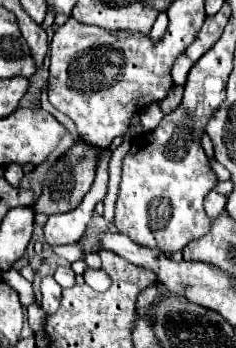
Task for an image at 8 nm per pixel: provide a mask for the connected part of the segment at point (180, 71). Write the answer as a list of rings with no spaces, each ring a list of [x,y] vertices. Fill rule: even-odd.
[[[179,56],[179,58],[175,60],[173,70],[171,70],[173,82],[179,84],[179,86],[183,86],[185,80],[187,80],[187,74],[189,74],[189,70],[191,70],[191,66],[193,66],[193,62],[191,62],[187,56]]]

